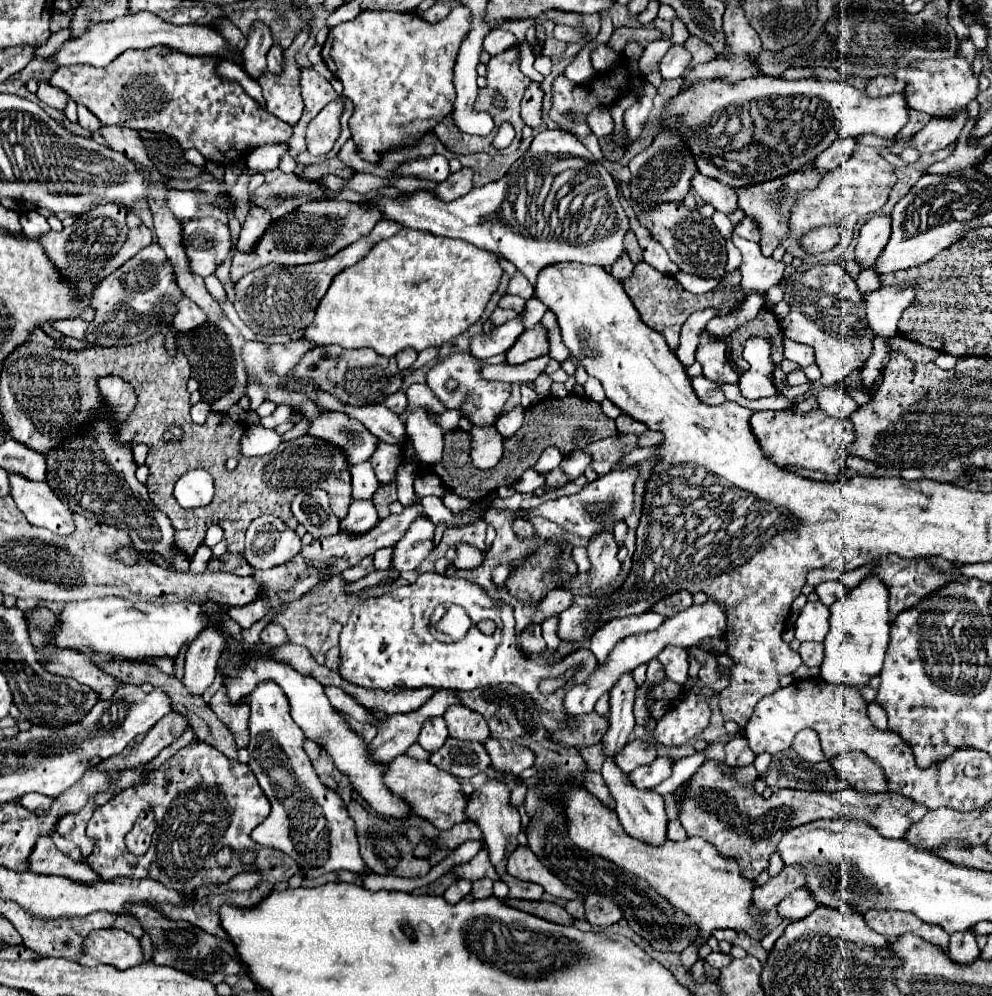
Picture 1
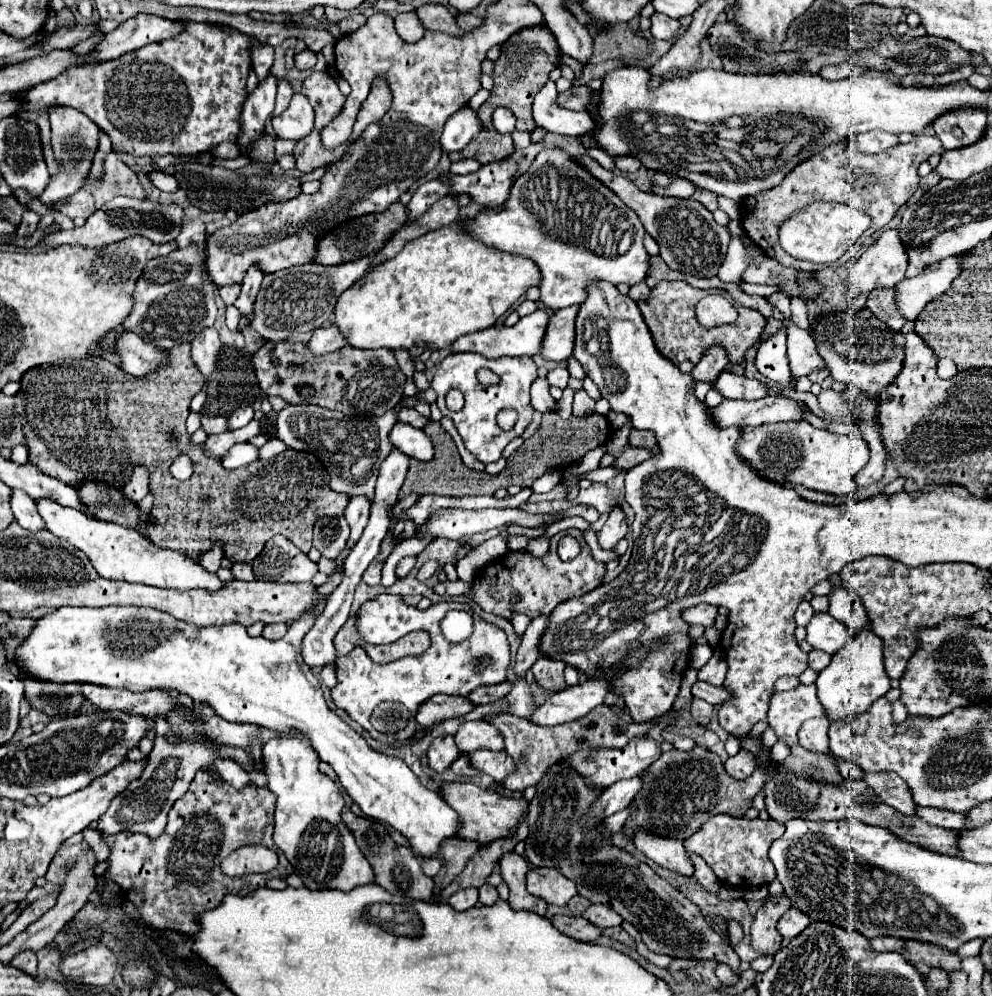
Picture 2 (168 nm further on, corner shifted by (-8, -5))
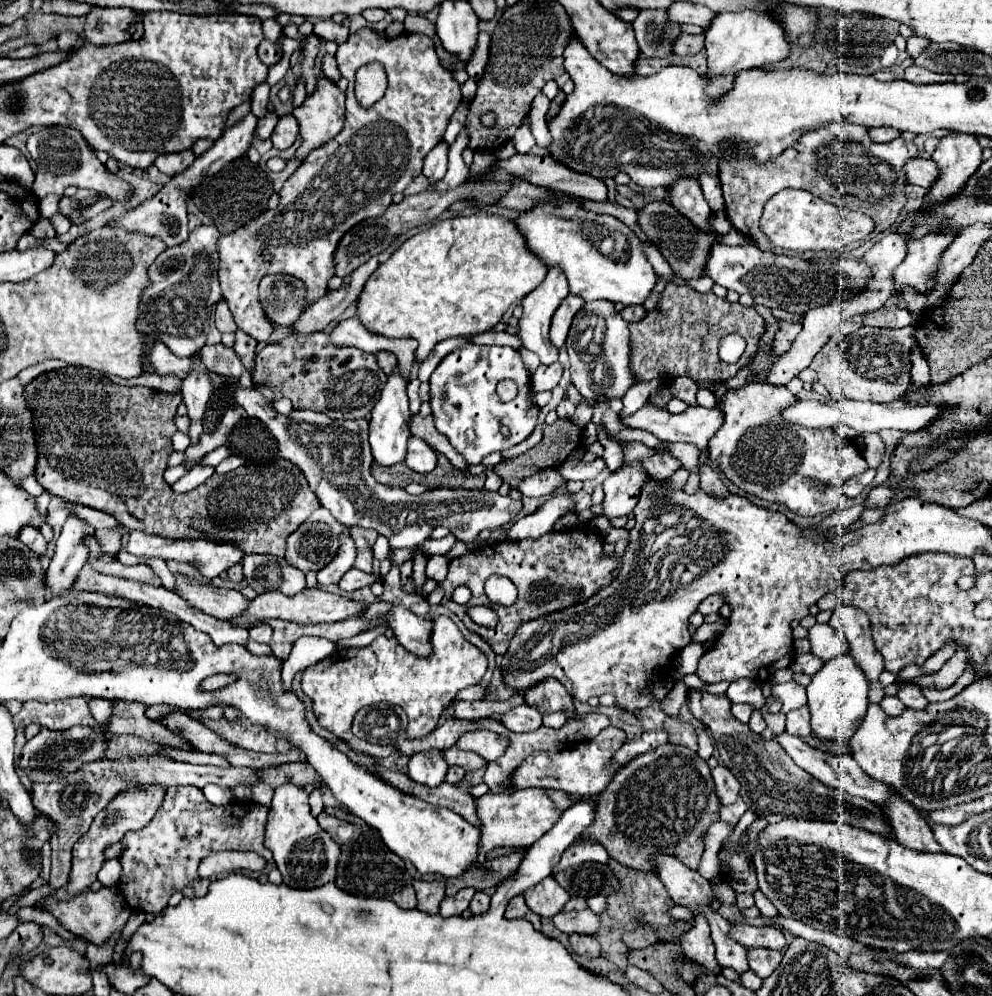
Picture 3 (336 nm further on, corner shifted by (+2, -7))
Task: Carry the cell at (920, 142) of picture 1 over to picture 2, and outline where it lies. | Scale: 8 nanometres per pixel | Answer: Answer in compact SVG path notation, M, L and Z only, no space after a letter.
M917 135L907 145L895 145L877 155L863 153L859 155L859 151L853 151L849 145L851 141L841 141L827 147L813 159L807 159L801 165L797 165L779 187L773 187L769 191L763 191L755 197L747 197L741 201L743 229L747 237L763 249L765 255L771 255L771 259L777 259L785 267L799 269L799 261L779 247L779 223L783 223L783 219L791 219L795 211L803 211L807 203L815 201L851 205L871 215L871 227L877 227L879 231L893 219L897 209L903 203L907 203L909 197L917 191L919 187L917 167L931 155L935 153L943 155L947 151L937 137L927 135Z

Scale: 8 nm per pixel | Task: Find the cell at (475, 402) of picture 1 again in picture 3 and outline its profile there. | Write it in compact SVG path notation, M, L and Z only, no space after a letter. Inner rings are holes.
M473 343L457 347L437 365L437 369L431 373L429 383L435 425L439 433L449 439L449 443L465 457L469 465L481 463L481 459L493 451L505 451L513 445L519 445L533 433L537 425L541 409L529 399L531 375L525 369L519 351L511 347L479 347ZM503 379L513 379L519 387L517 397L509 403L503 403L495 393L495 385ZM501 425L509 427L511 437L505 439L501 435ZM467 429L475 431L475 439L471 443L465 435Z

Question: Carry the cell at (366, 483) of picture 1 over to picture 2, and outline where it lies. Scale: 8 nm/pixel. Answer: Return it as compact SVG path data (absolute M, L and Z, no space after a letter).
M355 497L355 499L349 499L349 505L345 509L345 519L351 527L351 537L349 537L349 545L355 545L359 535L363 533L365 525L367 525L367 519L369 519L369 509L371 509L371 501L363 499L363 497Z

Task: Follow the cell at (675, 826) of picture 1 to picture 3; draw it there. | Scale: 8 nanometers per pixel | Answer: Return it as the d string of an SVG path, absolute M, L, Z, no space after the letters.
M695 915L695 919L697 919L695 927L681 939L683 955L689 959L695 959L699 965L703 965L707 973L719 975L721 967L715 959L715 945L711 941L709 923L703 915Z

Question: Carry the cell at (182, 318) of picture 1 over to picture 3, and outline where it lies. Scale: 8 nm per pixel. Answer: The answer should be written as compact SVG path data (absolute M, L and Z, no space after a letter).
M199 355L193 357L193 365L195 365L195 369L183 381L181 395L183 395L183 403L187 407L187 415L189 415L189 421L191 421L187 435L191 439L191 445L197 445L199 437L203 433L205 405L211 397L211 379L207 377L207 369L205 369L203 361L199 359Z

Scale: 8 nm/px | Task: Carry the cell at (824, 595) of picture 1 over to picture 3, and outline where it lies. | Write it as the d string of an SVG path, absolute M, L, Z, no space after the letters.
M837 605L831 611L829 623L849 639L849 655L863 669L871 685L869 703L879 703L885 697L885 691L879 683L879 675L883 673L883 657L873 645L867 613L861 613L861 609L853 609L851 605Z

